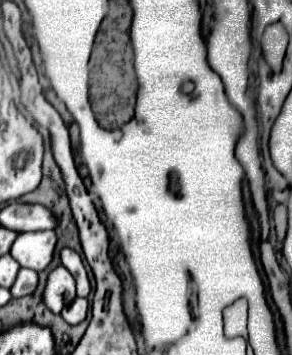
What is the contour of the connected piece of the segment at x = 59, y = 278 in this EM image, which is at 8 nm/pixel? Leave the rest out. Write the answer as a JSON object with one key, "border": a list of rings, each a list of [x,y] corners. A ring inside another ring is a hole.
{"border":[[[51,262],[45,270],[39,272],[39,284],[41,284],[43,276],[45,276],[45,285],[47,280],[45,304],[51,312],[61,314],[61,310],[67,304],[67,296],[75,298],[75,278],[65,266],[57,266],[56,268],[56,262]],[[52,270],[53,272],[51,272]],[[50,272],[51,274],[49,274]],[[48,274],[49,280],[47,280]]]}

